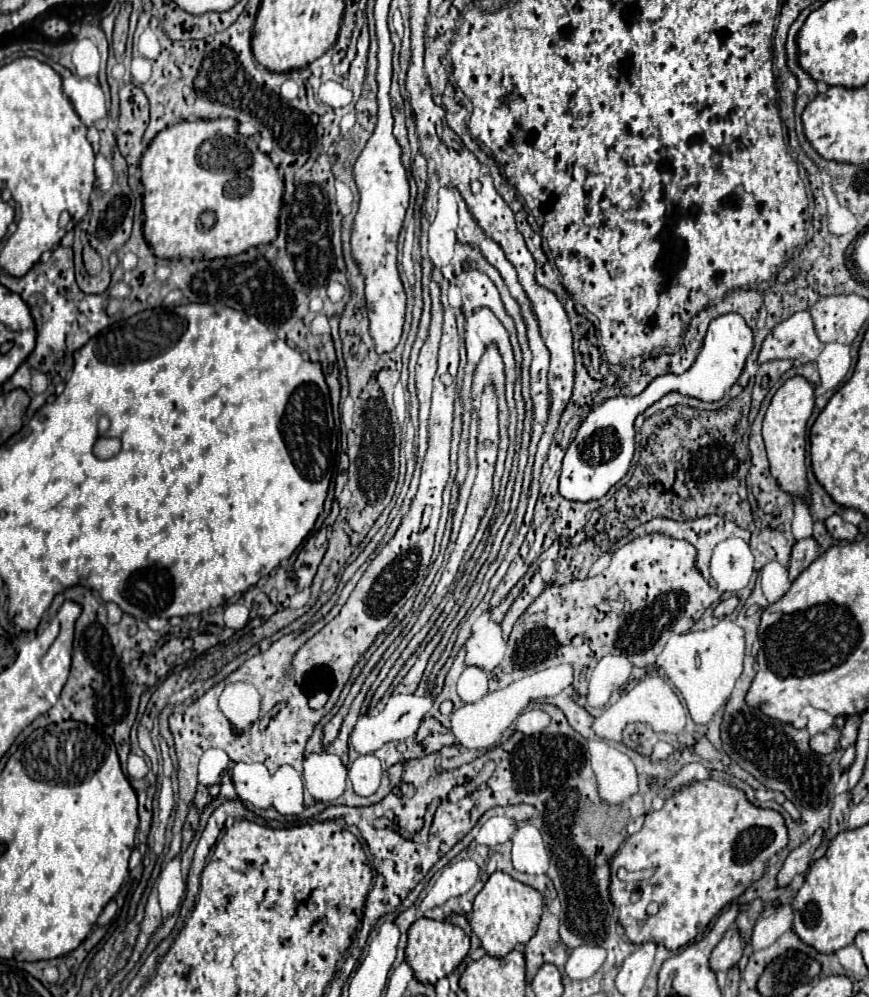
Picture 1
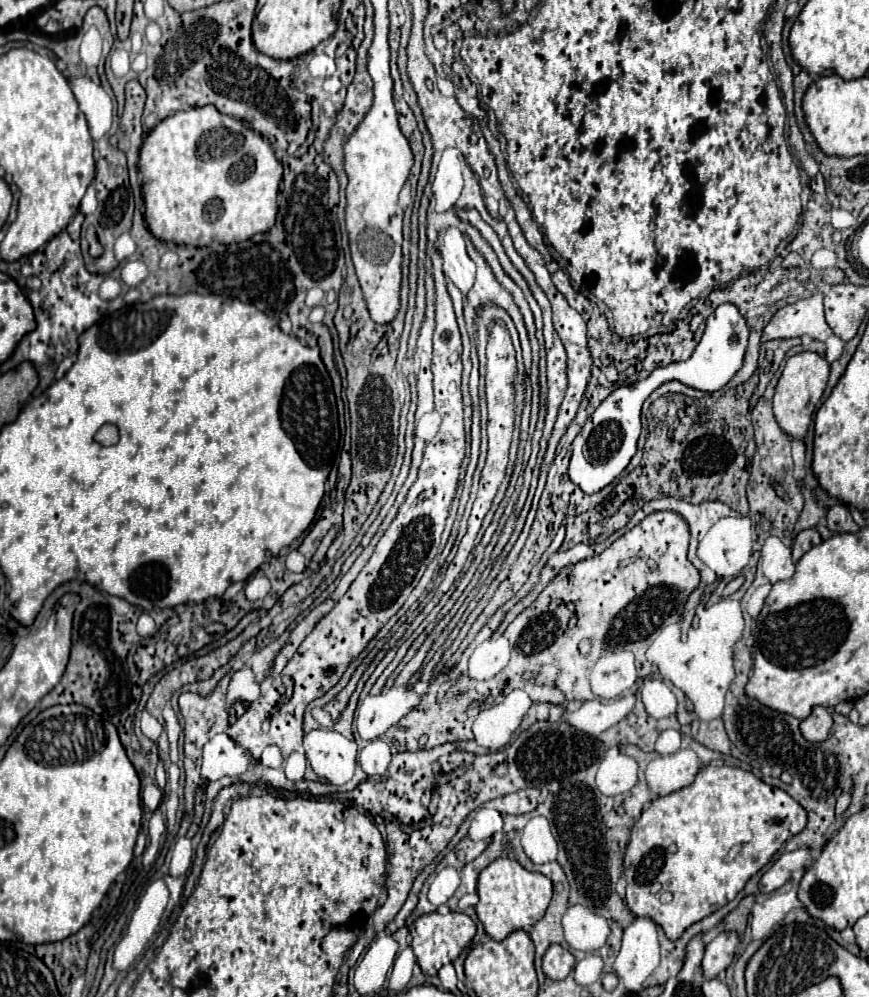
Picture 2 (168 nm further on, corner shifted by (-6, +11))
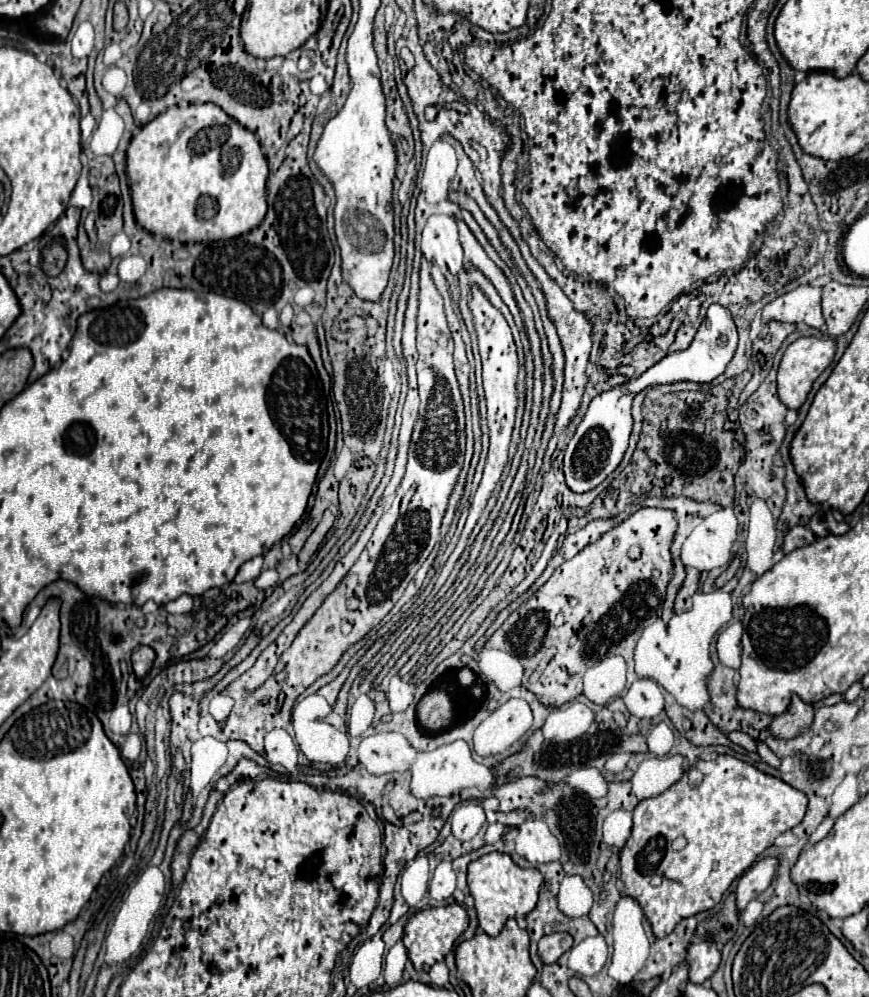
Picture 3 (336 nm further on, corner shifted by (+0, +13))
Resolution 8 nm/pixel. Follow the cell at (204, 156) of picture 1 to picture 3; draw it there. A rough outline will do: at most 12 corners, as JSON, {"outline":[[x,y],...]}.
{"outline":[[217,104],[127,148],[137,222],[179,242],[259,226],[267,158]]}

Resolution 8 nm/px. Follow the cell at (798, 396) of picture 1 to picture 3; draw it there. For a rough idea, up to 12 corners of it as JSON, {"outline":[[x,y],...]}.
{"outline":[[799,338],[783,354],[777,392],[801,408],[833,362],[835,338]]}

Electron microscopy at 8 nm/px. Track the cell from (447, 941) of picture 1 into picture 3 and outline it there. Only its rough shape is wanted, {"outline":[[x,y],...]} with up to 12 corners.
{"outline":[[461,906],[413,914],[403,944],[415,970],[429,972],[467,930]]}

